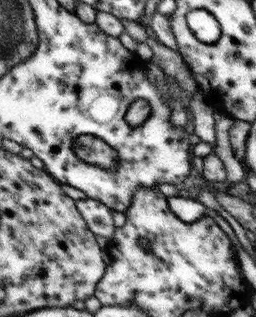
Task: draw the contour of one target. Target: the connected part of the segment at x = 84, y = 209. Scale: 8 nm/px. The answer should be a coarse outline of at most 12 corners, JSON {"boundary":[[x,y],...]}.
{"boundary":[[91,198],[79,199],[93,234],[106,243],[115,232],[109,206]]}

